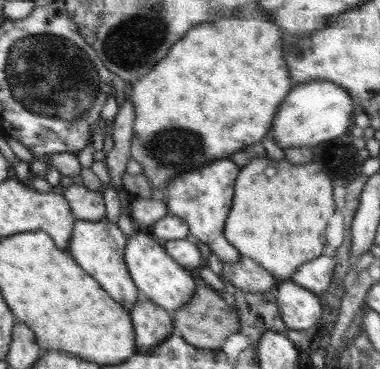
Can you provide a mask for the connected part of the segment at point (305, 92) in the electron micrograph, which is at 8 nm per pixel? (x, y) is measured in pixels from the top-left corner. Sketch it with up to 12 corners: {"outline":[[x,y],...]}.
{"outline":[[324,79],[295,85],[270,133],[282,150],[344,135],[360,107]]}

